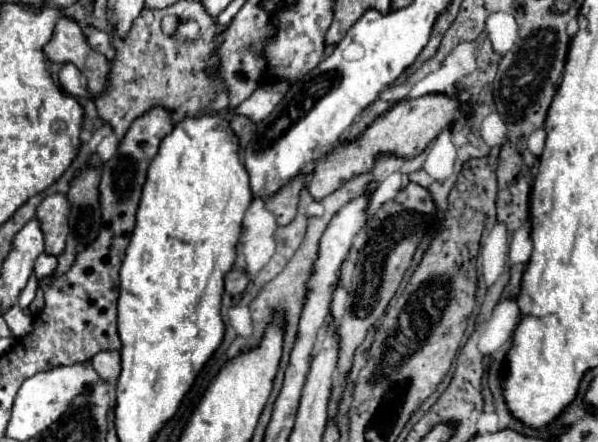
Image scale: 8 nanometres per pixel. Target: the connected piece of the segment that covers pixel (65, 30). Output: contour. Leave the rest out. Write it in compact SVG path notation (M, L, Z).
M65 16L57 18L53 36L45 44L43 54L51 62L59 62L59 64L71 62L77 66L87 76L89 90L93 96L103 92L105 80L109 78L108 60L87 44L81 34L81 28L73 20Z

